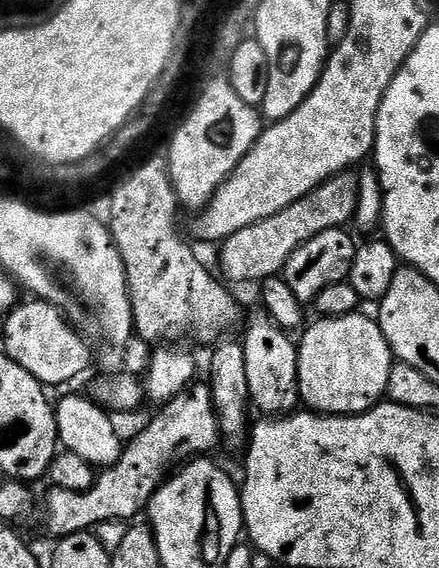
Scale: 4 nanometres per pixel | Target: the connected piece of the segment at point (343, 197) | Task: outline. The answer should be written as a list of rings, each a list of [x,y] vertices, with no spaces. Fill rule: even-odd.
[[[355,172],[338,173],[329,181],[323,181],[313,193],[307,193],[302,199],[290,203],[290,207],[278,211],[270,219],[242,227],[242,231],[230,235],[219,246],[220,269],[225,273],[223,276],[229,282],[263,283],[270,277],[283,274],[286,263],[298,246],[314,239],[314,235],[322,235],[322,231],[345,228],[355,218],[359,186],[360,178]]]

